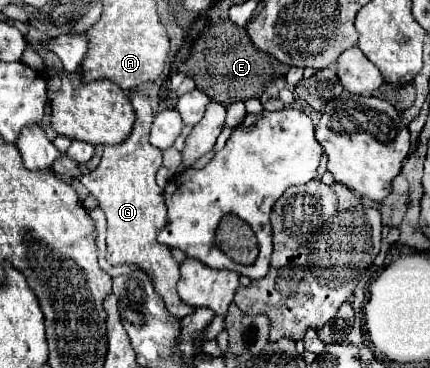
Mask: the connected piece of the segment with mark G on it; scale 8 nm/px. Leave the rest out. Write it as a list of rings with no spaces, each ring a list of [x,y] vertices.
[[[129,91],[129,99],[135,111],[135,123],[131,135],[127,137],[127,145],[107,145],[103,149],[103,157],[95,171],[87,175],[77,175],[77,179],[89,189],[89,193],[99,201],[107,217],[107,261],[111,265],[119,263],[135,263],[153,275],[155,291],[165,301],[167,309],[177,319],[183,319],[194,313],[195,307],[181,301],[177,295],[179,281],[179,263],[173,259],[171,249],[155,239],[157,229],[165,223],[165,199],[163,189],[157,185],[155,175],[161,165],[161,151],[149,143],[149,129],[153,121],[153,111],[149,105],[149,97],[139,91]]]

